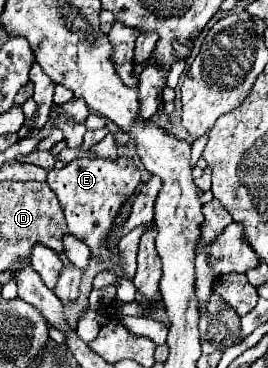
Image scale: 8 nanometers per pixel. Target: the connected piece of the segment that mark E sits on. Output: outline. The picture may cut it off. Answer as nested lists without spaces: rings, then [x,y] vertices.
[[[84,157],[74,159],[62,169],[48,171],[48,185],[58,195],[60,207],[64,209],[68,231],[82,239],[92,255],[100,255],[104,261],[110,259],[110,251],[106,247],[106,237],[112,229],[112,221],[118,215],[122,203],[136,193],[140,185],[140,171],[134,161],[128,157],[118,159],[102,159],[102,157]]]

